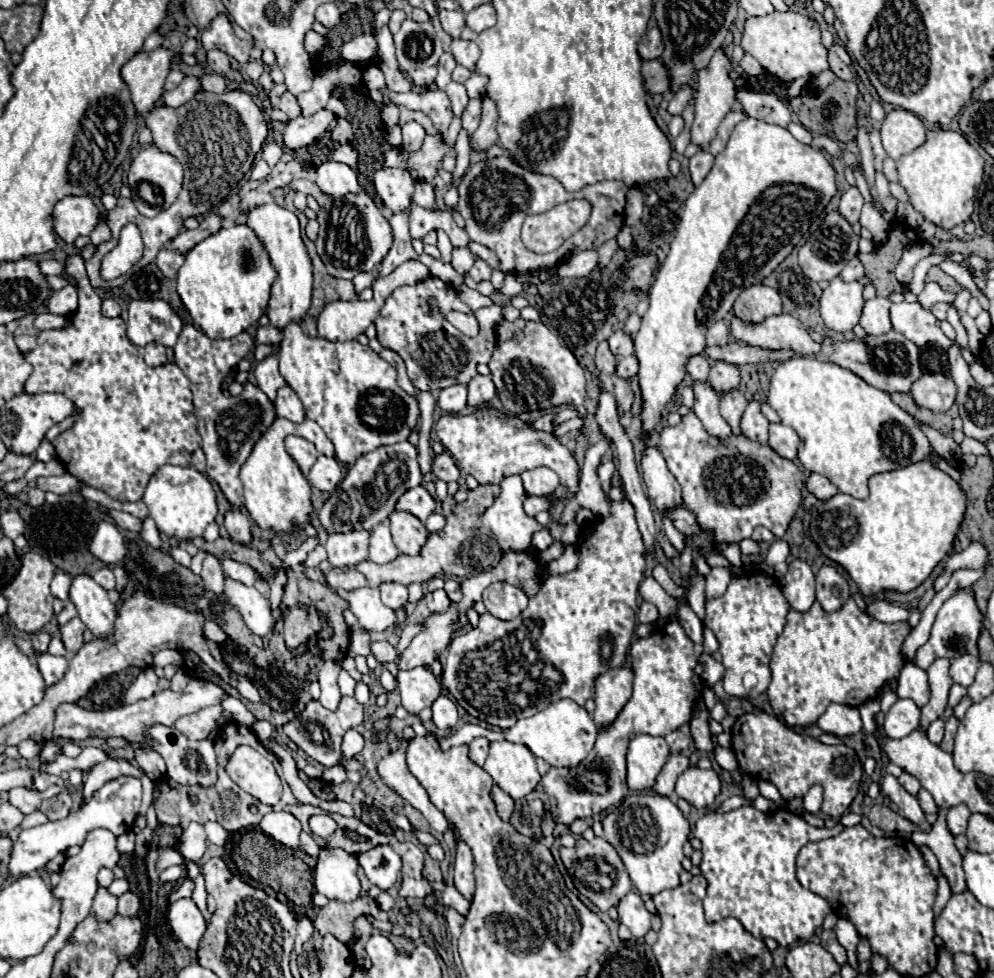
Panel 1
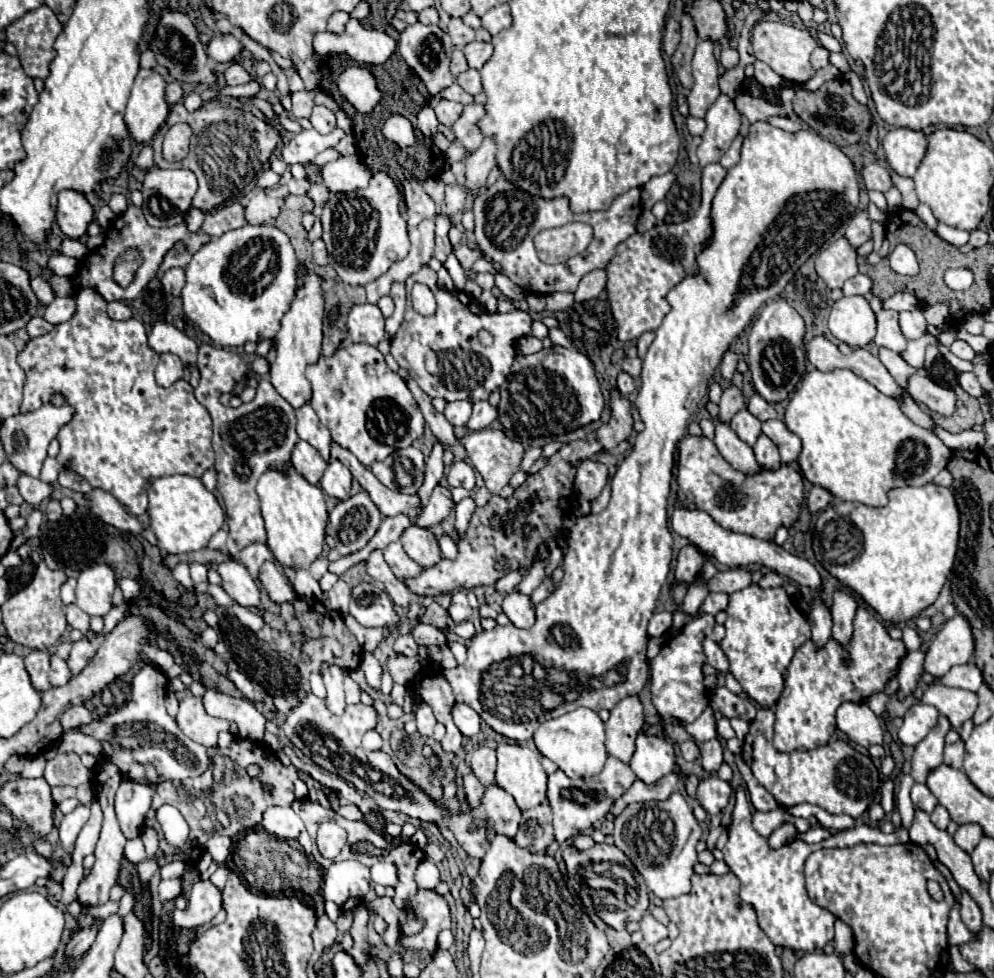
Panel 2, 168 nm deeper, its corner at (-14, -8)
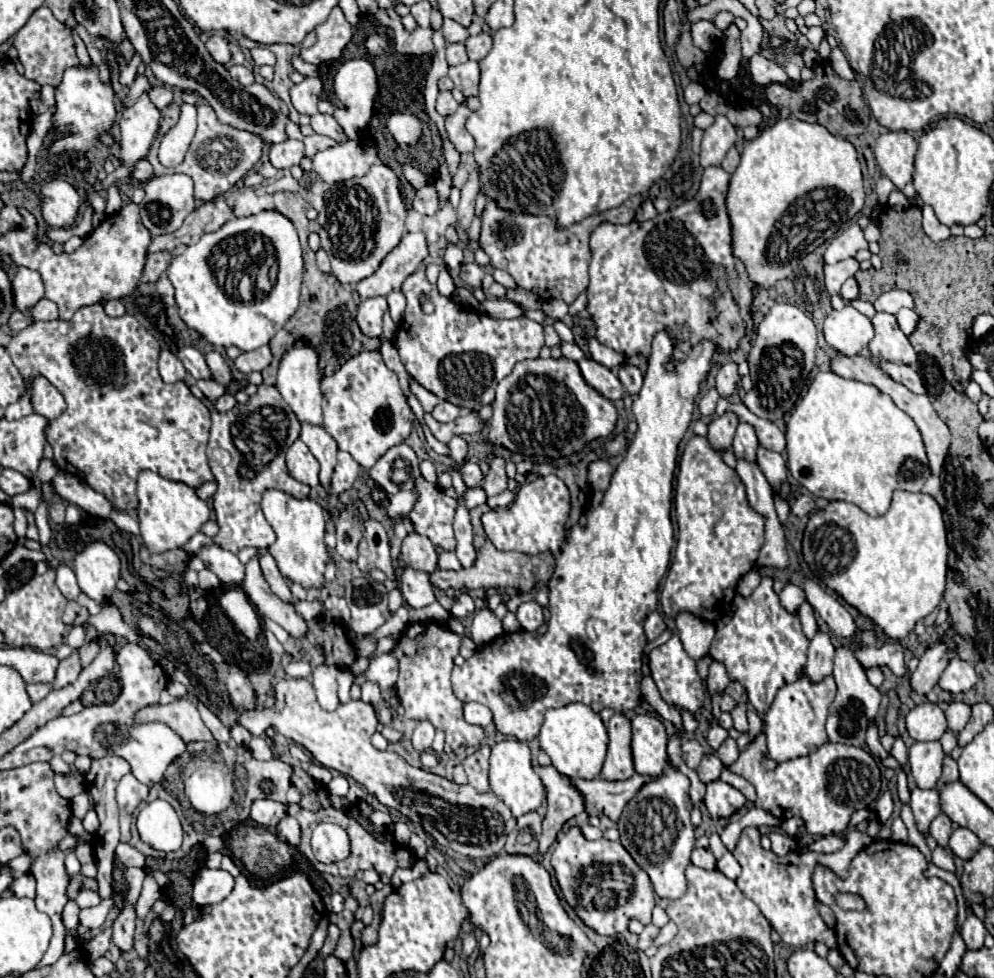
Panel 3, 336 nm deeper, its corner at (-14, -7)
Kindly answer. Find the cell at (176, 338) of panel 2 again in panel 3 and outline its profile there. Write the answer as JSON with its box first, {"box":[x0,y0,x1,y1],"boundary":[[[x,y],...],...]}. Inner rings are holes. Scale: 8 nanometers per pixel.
{"box":[178,347,212,379],"boundary":[[[182,347],[178,351],[178,359],[182,359],[186,371],[194,379],[212,379],[212,373],[208,369],[208,363],[206,363],[204,355],[198,349],[194,349],[194,347]]]}

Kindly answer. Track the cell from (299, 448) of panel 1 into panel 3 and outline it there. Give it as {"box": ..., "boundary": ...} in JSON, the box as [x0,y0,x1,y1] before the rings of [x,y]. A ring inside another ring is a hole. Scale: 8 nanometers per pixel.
{"box":[286,439,318,487],"boundary":[[[296,439],[288,449],[286,467],[296,481],[308,487],[318,485],[318,461],[314,459],[314,455],[310,455],[310,449],[300,439]]]}

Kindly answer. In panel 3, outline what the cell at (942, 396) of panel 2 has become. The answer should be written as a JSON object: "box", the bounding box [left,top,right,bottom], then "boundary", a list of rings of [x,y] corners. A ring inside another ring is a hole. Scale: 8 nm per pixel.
{"box":[880,361,926,393],"boundary":[[[880,361],[880,369],[890,375],[894,381],[902,383],[908,387],[912,393],[926,393],[926,387],[922,385],[922,377],[916,367],[910,365],[900,365],[900,363],[890,363],[890,361]]]}

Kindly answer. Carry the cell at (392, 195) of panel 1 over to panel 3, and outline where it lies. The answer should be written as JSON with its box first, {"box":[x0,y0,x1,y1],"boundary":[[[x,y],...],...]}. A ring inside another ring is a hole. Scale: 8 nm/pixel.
{"box":[412,183,440,215],"boundary":[[[428,183],[426,187],[418,189],[412,207],[414,207],[418,213],[422,213],[422,215],[434,215],[434,213],[440,209],[436,187],[434,187],[432,183]]]}

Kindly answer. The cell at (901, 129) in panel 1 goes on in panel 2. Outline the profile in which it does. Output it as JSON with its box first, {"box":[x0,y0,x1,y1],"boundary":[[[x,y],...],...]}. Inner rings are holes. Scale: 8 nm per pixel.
{"box":[882,128,928,176],"boundary":[[[894,128],[890,130],[884,140],[882,148],[886,154],[888,164],[900,176],[914,176],[916,168],[920,166],[922,158],[926,156],[928,138],[920,130],[912,128]]]}

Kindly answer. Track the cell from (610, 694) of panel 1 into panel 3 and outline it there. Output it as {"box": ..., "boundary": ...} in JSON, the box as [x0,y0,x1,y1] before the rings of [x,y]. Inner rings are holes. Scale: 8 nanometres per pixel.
{"box":[602,713,634,781],"boundary":[[[616,713],[608,721],[608,755],[602,767],[602,779],[624,781],[634,775],[634,761],[630,751],[630,723],[622,713]]]}

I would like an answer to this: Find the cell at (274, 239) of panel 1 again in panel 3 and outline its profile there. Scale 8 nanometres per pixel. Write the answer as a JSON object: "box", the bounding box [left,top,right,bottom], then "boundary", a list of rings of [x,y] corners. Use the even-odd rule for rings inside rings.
{"box":[276,343,322,427],"boundary":[[[294,343],[294,347],[288,349],[288,353],[280,361],[278,369],[278,383],[276,389],[280,391],[282,399],[290,405],[290,409],[296,413],[300,423],[320,425],[322,427],[322,391],[320,391],[320,375],[318,375],[318,355],[312,347],[306,347],[304,343]]]}

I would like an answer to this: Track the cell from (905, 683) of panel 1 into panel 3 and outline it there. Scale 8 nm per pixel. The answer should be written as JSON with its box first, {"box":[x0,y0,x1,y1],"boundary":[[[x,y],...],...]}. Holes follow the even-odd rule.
{"box":[946,701,970,733],"boundary":[[[958,701],[950,703],[946,709],[946,719],[948,719],[948,729],[954,733],[960,733],[970,719],[970,705],[958,703]]]}

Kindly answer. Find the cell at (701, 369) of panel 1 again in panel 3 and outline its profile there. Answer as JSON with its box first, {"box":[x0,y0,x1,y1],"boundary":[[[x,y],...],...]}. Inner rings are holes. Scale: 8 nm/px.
{"box":[698,389,718,415],"boundary":[[[710,389],[698,403],[698,409],[702,415],[714,415],[714,409],[716,409],[716,401],[718,401],[718,391],[716,389]]]}

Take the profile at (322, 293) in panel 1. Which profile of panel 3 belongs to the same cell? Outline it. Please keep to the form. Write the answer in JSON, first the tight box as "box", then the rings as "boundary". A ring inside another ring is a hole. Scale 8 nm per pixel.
{"box":[262,193,380,385],"boundary":[[[274,193],[274,205],[278,205],[284,197],[294,197],[296,205],[286,205],[286,217],[296,225],[298,221],[298,233],[300,233],[300,243],[304,249],[304,281],[302,281],[302,295],[300,295],[300,307],[296,311],[296,315],[290,317],[290,321],[286,323],[286,327],[282,331],[276,333],[276,337],[270,341],[270,347],[274,351],[274,363],[270,363],[270,367],[266,371],[262,371],[264,383],[266,385],[276,385],[276,371],[280,365],[282,355],[292,347],[294,341],[304,341],[306,345],[310,345],[312,349],[316,349],[318,353],[318,367],[320,373],[324,377],[334,375],[338,371],[338,367],[346,361],[352,359],[354,355],[358,355],[360,351],[378,351],[380,349],[380,339],[372,339],[368,335],[364,335],[356,323],[356,309],[360,303],[360,297],[356,291],[352,291],[348,285],[338,283],[338,279],[334,275],[322,273],[316,267],[316,257],[314,251],[308,247],[306,237],[308,237],[308,219],[306,219],[306,209],[310,207],[300,193]]]}

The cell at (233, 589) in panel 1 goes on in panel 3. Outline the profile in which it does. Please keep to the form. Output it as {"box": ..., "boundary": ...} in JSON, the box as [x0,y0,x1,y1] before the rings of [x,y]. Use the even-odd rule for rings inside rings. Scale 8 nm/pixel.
{"box":[196,545,244,585],"boundary":[[[206,545],[206,547],[200,547],[196,555],[204,561],[204,565],[210,571],[214,571],[220,577],[222,583],[226,583],[226,585],[242,583],[244,565],[240,563],[240,559],[234,553],[222,549],[218,545]]]}

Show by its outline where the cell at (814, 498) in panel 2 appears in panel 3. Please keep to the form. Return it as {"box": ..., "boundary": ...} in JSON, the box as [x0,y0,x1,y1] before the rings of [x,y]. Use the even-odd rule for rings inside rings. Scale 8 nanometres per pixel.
{"box":[790,495,814,517],"boundary":[[[798,495],[792,505],[790,505],[790,513],[796,517],[804,517],[810,515],[810,511],[814,509],[814,499],[810,495]]]}

